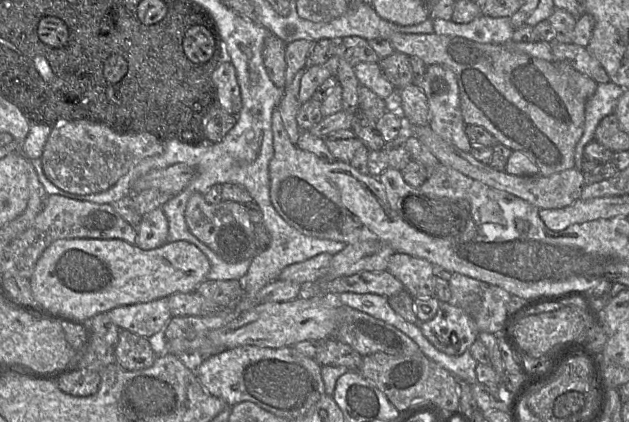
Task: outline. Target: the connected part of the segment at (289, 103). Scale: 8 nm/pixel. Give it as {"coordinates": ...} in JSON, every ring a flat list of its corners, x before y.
{"coordinates":[[305,68,299,70,292,83,285,86,284,94,277,106,280,111,285,130,293,144,297,143,302,131,298,126,296,115,299,108,300,82,305,70]]}

